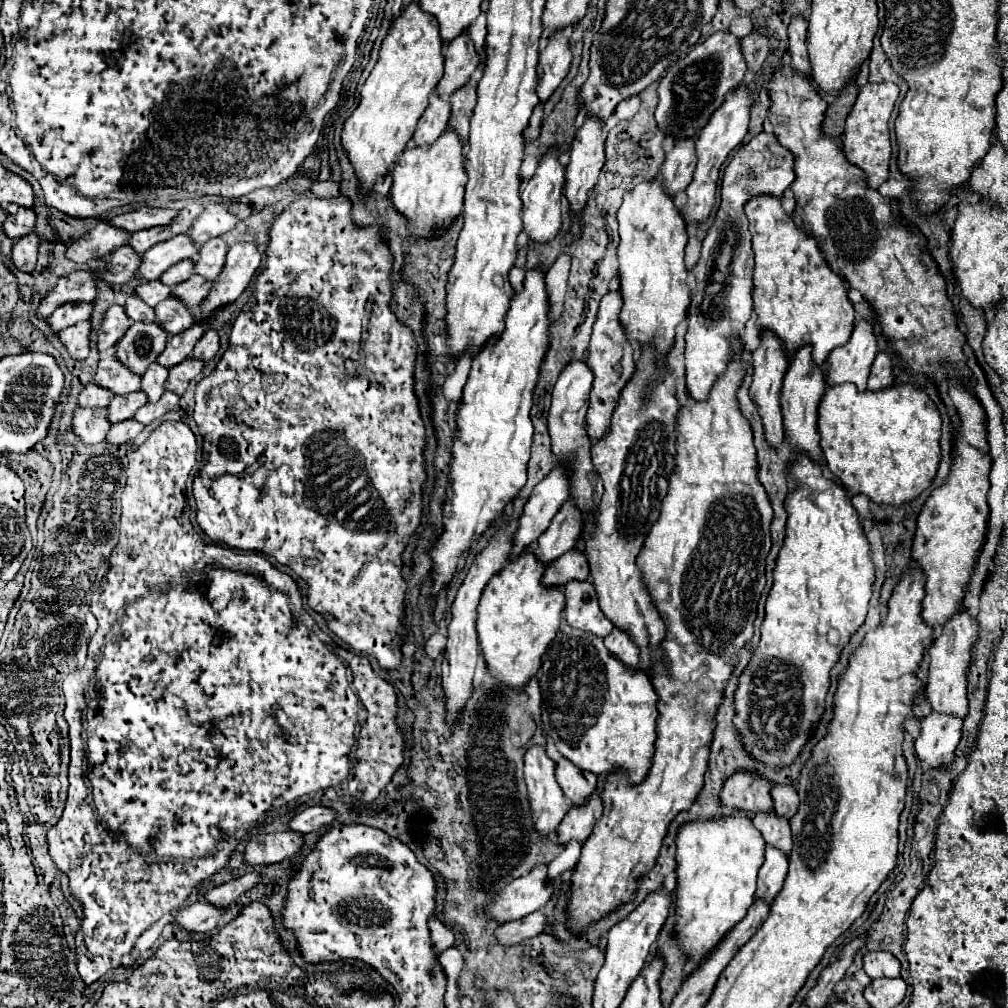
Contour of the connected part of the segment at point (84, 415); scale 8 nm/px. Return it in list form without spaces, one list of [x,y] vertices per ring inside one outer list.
[[[75,409],[71,431],[79,441],[87,445],[97,445],[105,439],[111,423],[105,419],[107,409]]]

